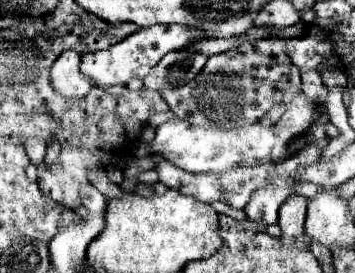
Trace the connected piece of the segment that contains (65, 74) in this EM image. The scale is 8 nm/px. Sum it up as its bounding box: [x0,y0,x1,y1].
[51,51,93,97]

